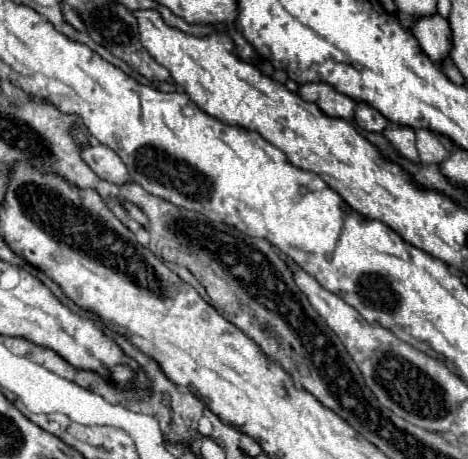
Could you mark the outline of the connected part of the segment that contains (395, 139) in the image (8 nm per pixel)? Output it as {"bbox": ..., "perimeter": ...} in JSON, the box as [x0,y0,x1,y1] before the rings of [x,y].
{"bbox":[384,124,420,164],"perimeter":[[[390,124],[384,128],[384,138],[390,142],[390,146],[406,160],[420,164],[420,156],[416,150],[416,136],[414,130],[408,126],[398,126],[398,124]]]}

